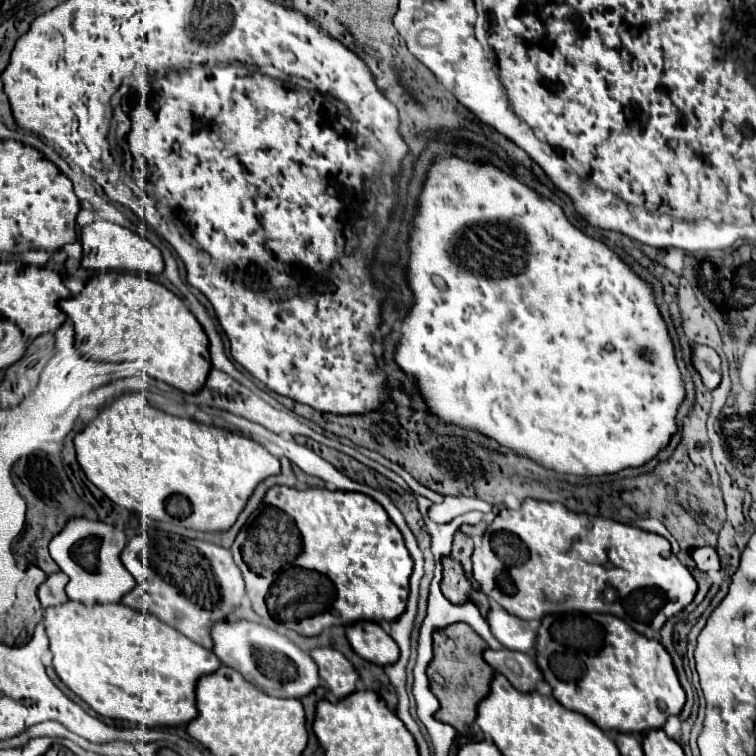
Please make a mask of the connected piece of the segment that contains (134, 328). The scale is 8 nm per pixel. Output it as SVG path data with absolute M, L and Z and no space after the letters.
M110 271L94 275L84 289L70 297L60 301L60 309L66 313L68 319L74 323L74 345L78 351L84 353L86 359L94 361L134 361L140 355L154 357L154 361L160 363L160 381L184 391L194 393L202 387L206 381L206 375L210 371L210 355L208 355L208 339L202 331L196 317L188 311L188 307L182 303L180 297L176 297L172 291L162 287L147 275Z

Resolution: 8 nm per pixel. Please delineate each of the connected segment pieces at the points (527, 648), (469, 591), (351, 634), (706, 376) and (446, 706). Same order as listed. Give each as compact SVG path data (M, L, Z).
M492 605L486 621L488 621L494 637L506 649L514 649L514 651L522 651L522 653L534 651L536 631L532 629L532 625L528 621L502 611L498 605Z
M450 557L444 559L444 573L442 573L440 587L442 587L444 597L452 603L466 603L472 599L472 603L480 609L482 617L486 617L490 609L486 595L482 591L474 591L474 587L464 575L462 565L456 559L450 559Z
M374 621L352 623L346 627L346 637L352 649L366 661L376 663L380 667L390 665L398 659L398 645L394 639Z
M692 343L692 365L700 373L702 383L708 389L716 389L720 383L720 357L706 345Z
M452 623L450 627L442 627L434 631L432 639L434 659L430 661L426 675L432 693L440 701L440 709L434 713L434 717L442 723L452 725L458 733L470 735L470 727L476 719L476 707L488 695L494 673L494 669L482 659L482 653L484 649L488 649L488 643L466 623Z

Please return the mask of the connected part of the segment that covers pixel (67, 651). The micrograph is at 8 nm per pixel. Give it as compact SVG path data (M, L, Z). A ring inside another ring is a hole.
M66 601L44 609L44 627L50 639L52 663L58 677L102 717L130 721L138 727L178 725L192 721L198 715L194 697L196 681L220 667L220 661L210 649L186 639L186 635L174 631L174 627L168 627L158 617L130 609L124 603L84 605Z

